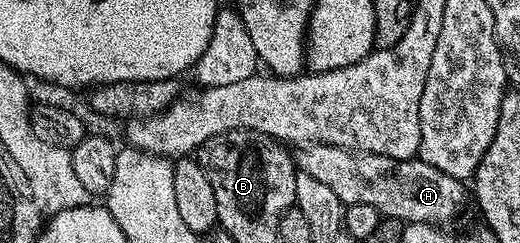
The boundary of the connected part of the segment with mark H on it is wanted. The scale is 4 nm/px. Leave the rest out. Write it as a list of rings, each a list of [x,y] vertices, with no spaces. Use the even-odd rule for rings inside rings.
[[[306,144],[295,152],[298,169],[339,194],[342,205],[367,203],[382,217],[405,224],[445,226],[461,212],[467,188],[462,181],[451,178],[420,158],[396,160],[370,152],[349,152],[330,144]]]

